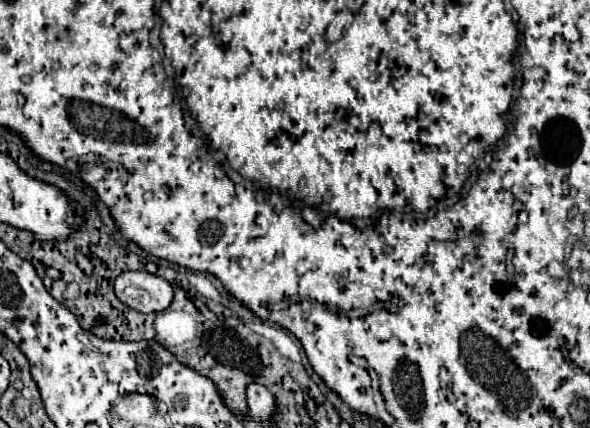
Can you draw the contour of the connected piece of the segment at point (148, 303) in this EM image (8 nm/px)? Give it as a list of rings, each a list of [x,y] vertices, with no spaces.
[[[134,270],[134,272],[122,272],[114,282],[116,296],[138,312],[162,312],[172,302],[172,286],[154,274]]]

